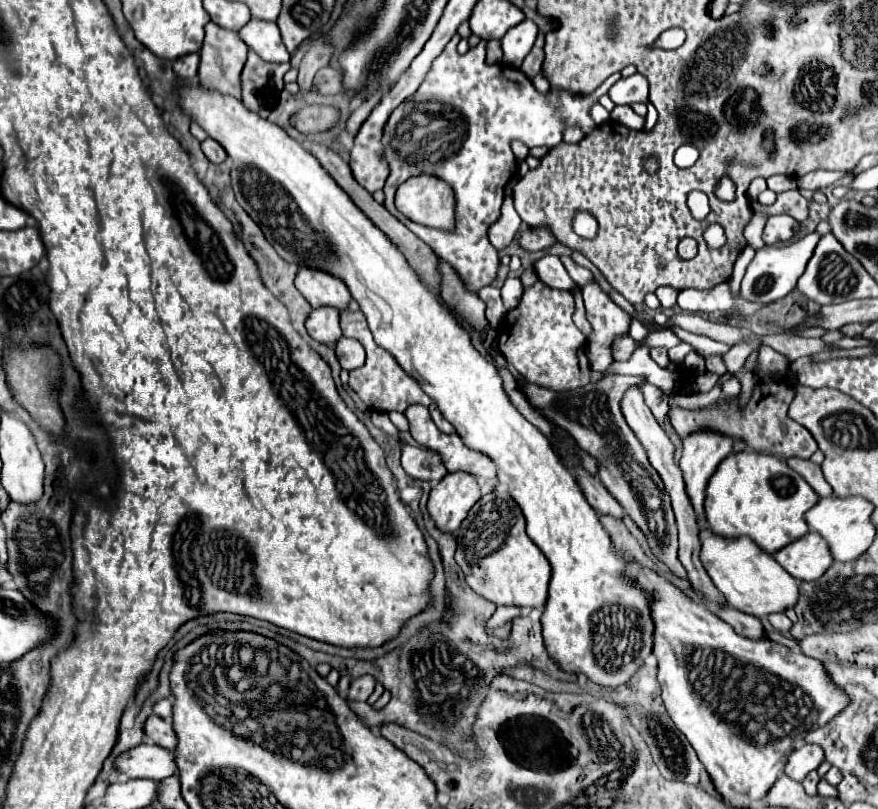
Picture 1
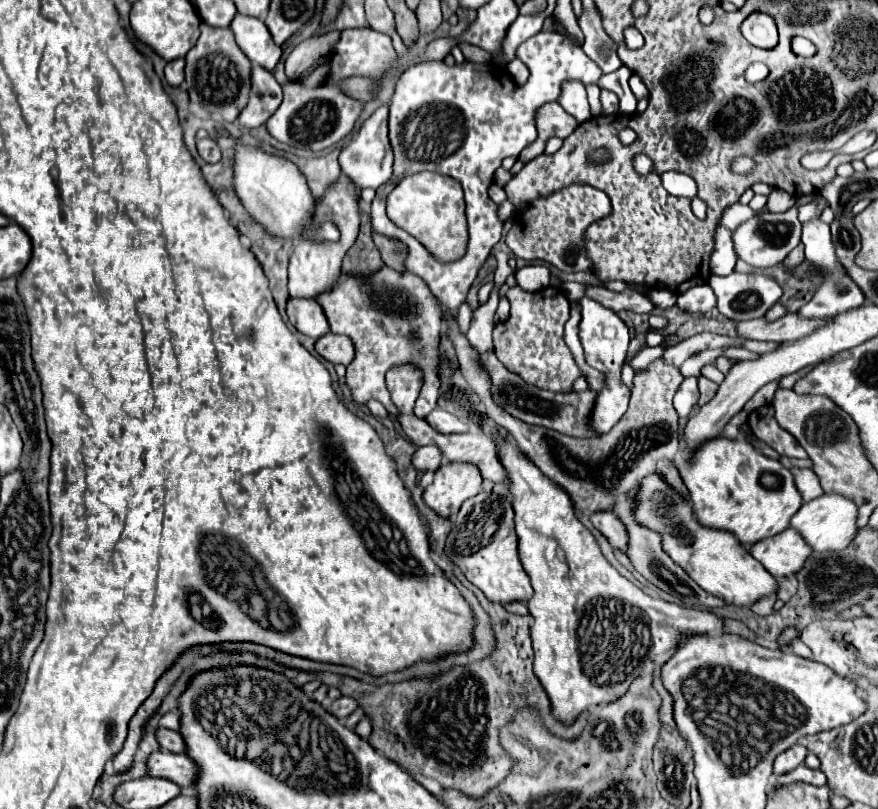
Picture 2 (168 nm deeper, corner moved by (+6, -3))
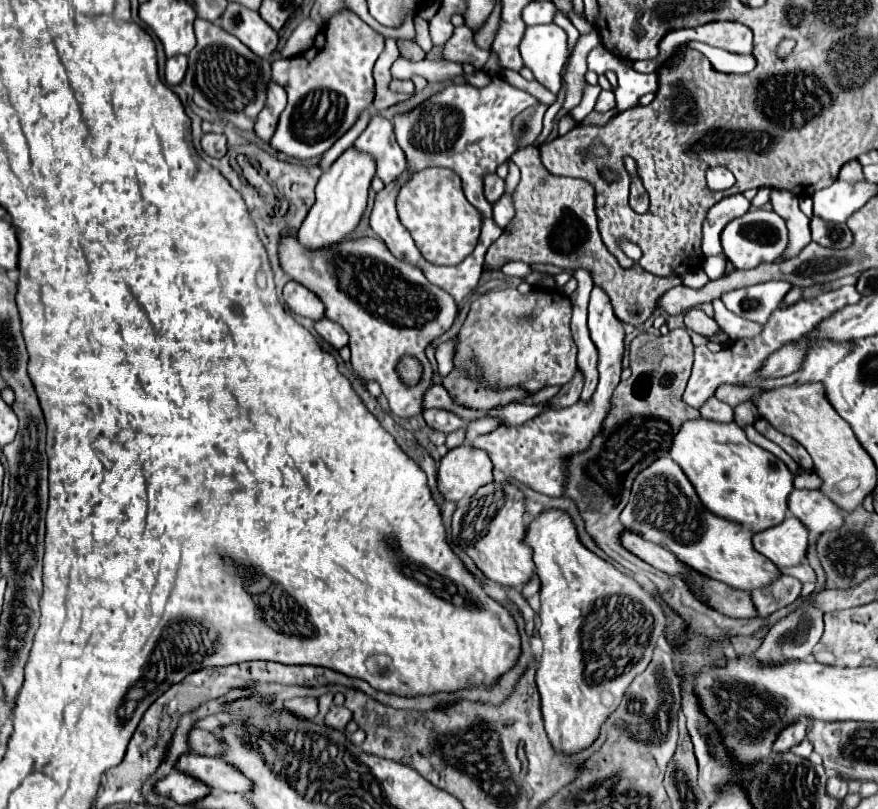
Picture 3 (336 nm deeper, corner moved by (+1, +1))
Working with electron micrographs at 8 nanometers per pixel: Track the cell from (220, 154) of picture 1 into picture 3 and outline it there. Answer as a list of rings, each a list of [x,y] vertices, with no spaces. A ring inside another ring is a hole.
[[[203,134],[201,138],[201,146],[203,146],[203,152],[209,154],[211,158],[223,158],[225,152],[227,152],[227,140],[223,134]]]

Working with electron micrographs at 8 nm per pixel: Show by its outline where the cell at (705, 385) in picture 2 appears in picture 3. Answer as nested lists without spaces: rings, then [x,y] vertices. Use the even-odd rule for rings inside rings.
[[[711,396],[701,408],[701,418],[705,420],[713,420],[713,422],[735,422],[735,410],[733,406],[717,400],[715,396]]]

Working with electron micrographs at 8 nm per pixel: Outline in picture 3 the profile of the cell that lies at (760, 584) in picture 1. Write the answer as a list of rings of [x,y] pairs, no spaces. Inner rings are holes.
[[[671,458],[655,460],[635,478],[621,522],[627,530],[673,552],[683,564],[731,588],[751,592],[769,586],[781,576],[781,570],[771,560],[755,552],[751,544],[753,534],[745,526],[717,518],[703,508],[689,478]]]

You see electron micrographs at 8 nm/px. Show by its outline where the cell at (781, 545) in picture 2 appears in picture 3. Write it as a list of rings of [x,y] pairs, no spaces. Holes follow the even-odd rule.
[[[789,516],[779,526],[757,532],[753,536],[753,546],[779,568],[797,566],[807,554],[807,530],[797,518]]]

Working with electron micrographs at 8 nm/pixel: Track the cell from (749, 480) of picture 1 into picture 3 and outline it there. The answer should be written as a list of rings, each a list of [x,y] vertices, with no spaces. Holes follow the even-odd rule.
[[[703,418],[689,420],[687,424],[683,424],[679,434],[673,438],[673,446],[671,446],[669,454],[683,468],[683,472],[695,486],[705,508],[709,512],[713,512],[715,516],[743,524],[751,532],[763,532],[785,520],[787,510],[789,510],[789,504],[787,504],[789,494],[793,492],[793,472],[777,456],[773,456],[771,452],[763,450],[761,446],[749,442],[743,428],[737,426],[735,422],[721,424],[721,422],[711,422],[711,420],[703,420]]]

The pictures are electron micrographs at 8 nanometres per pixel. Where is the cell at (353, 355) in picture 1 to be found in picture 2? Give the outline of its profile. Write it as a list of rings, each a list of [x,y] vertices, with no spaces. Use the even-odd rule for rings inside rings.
[[[328,332],[316,340],[316,352],[332,364],[348,366],[354,356],[354,344],[348,336]]]

